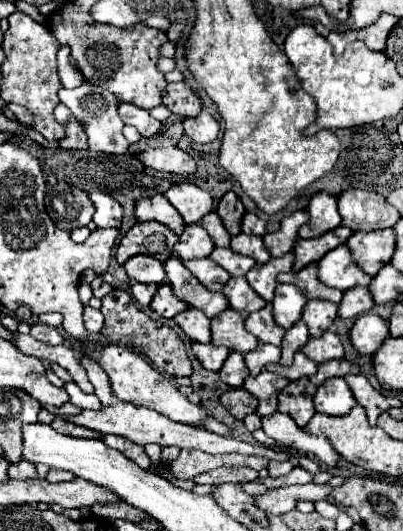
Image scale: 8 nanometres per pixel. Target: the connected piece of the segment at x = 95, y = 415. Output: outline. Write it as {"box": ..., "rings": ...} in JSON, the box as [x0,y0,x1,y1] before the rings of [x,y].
{"box":[64,358,290,460],"rings":[[[86,358],[82,360],[82,366],[86,368],[88,372],[88,378],[90,382],[94,384],[94,390],[98,394],[98,398],[102,400],[104,408],[102,410],[84,410],[82,414],[75,416],[64,416],[64,420],[74,423],[84,428],[90,428],[90,430],[96,430],[100,434],[116,434],[116,436],[124,436],[128,440],[132,440],[134,444],[140,444],[140,446],[146,446],[150,442],[158,444],[158,446],[178,446],[178,448],[196,448],[196,450],[202,450],[202,452],[208,452],[208,454],[228,454],[228,452],[236,452],[236,454],[246,454],[246,456],[266,456],[270,460],[290,460],[290,454],[286,452],[274,452],[272,448],[266,448],[262,444],[248,444],[248,442],[240,442],[236,438],[230,438],[230,436],[218,436],[218,434],[212,434],[208,430],[200,430],[196,426],[188,426],[188,424],[180,424],[180,422],[174,422],[154,410],[148,410],[148,408],[138,408],[138,406],[132,406],[128,402],[120,402],[112,390],[108,388],[108,376],[104,374],[104,370],[100,370],[100,366],[96,366],[92,360],[88,362]]]}

